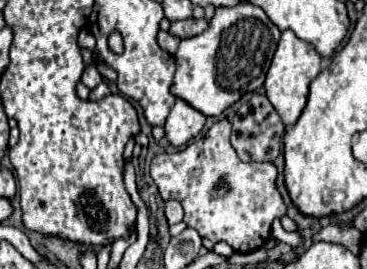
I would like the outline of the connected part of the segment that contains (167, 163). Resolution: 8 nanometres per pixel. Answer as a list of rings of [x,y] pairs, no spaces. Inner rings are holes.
[[[226,118],[212,124],[206,136],[192,140],[184,150],[162,152],[150,164],[150,174],[164,200],[180,200],[184,206],[184,222],[198,230],[202,238],[212,242],[228,242],[234,252],[252,252],[264,246],[270,238],[270,228],[276,218],[286,214],[286,204],[276,188],[278,170],[272,162],[242,162],[230,144],[230,122]]]

